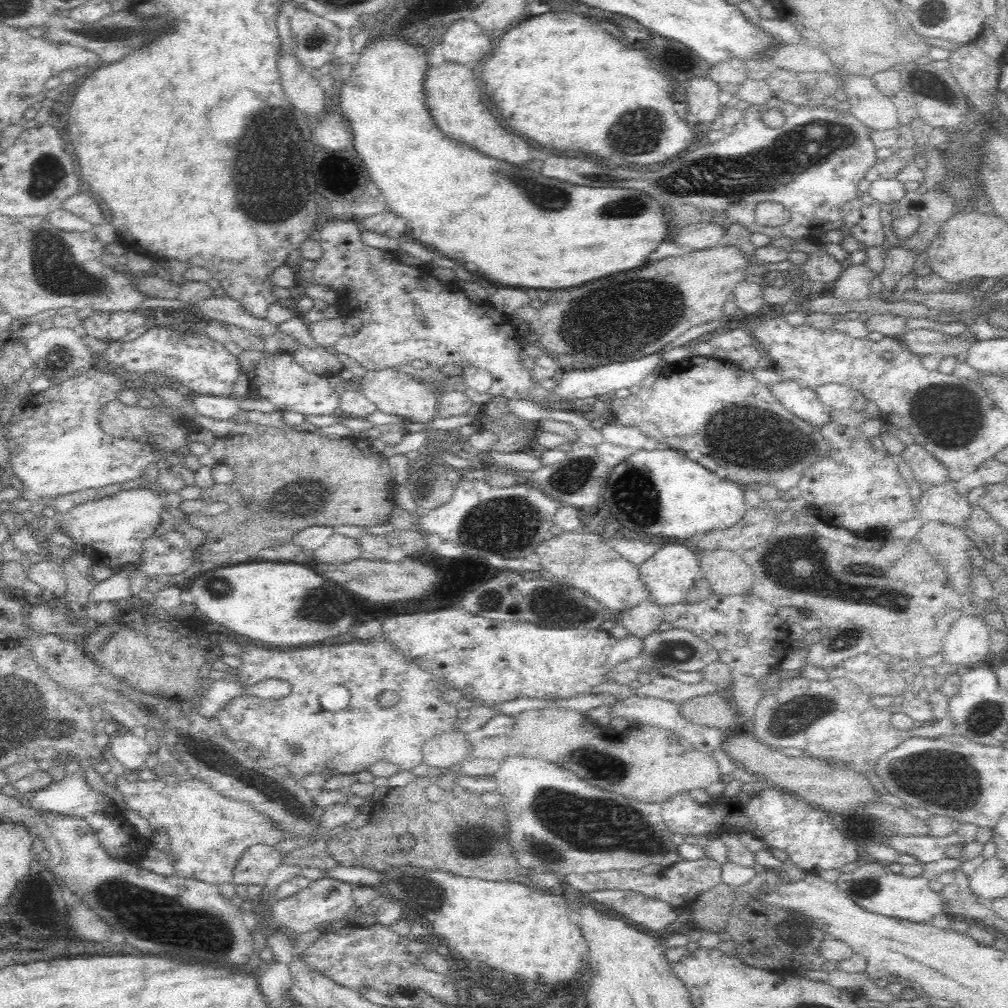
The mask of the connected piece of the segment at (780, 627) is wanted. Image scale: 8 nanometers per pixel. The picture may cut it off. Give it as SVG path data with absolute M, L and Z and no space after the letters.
M710 592L703 600L697 603L682 602L662 608L662 621L668 622L672 628L690 630L700 636L714 647L718 653L718 660L726 664L731 671L731 682L733 682L733 709L738 717L738 724L743 724L744 731L750 731L753 718L760 702L760 696L756 693L754 682L765 673L772 673L779 666L780 660L784 658L791 643L788 632L788 623L776 616L776 608L764 604L762 599L752 595L723 595Z

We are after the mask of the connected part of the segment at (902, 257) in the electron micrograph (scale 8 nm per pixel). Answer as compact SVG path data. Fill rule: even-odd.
M886 247L886 258L880 274L883 289L893 294L896 292L896 284L906 274L912 272L912 265L917 254L906 247Z

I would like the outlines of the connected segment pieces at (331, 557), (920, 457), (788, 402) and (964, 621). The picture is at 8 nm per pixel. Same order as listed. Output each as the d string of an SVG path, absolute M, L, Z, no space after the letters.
M332 534L308 556L314 556L322 564L342 564L360 558L360 547L354 538Z
M922 446L906 447L898 460L905 462L912 469L914 482L926 484L928 487L940 486L951 482L948 471L936 458Z
M785 377L781 382L771 384L769 390L777 402L802 421L818 428L829 422L830 409L818 399L815 390Z
M962 614L944 637L942 656L944 662L958 670L980 668L988 661L988 628L977 615Z

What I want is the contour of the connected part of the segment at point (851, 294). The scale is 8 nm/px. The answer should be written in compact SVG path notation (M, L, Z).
M866 264L851 265L846 270L842 270L840 276L834 281L834 288L830 291L831 295L844 301L865 299L872 279L872 271Z

